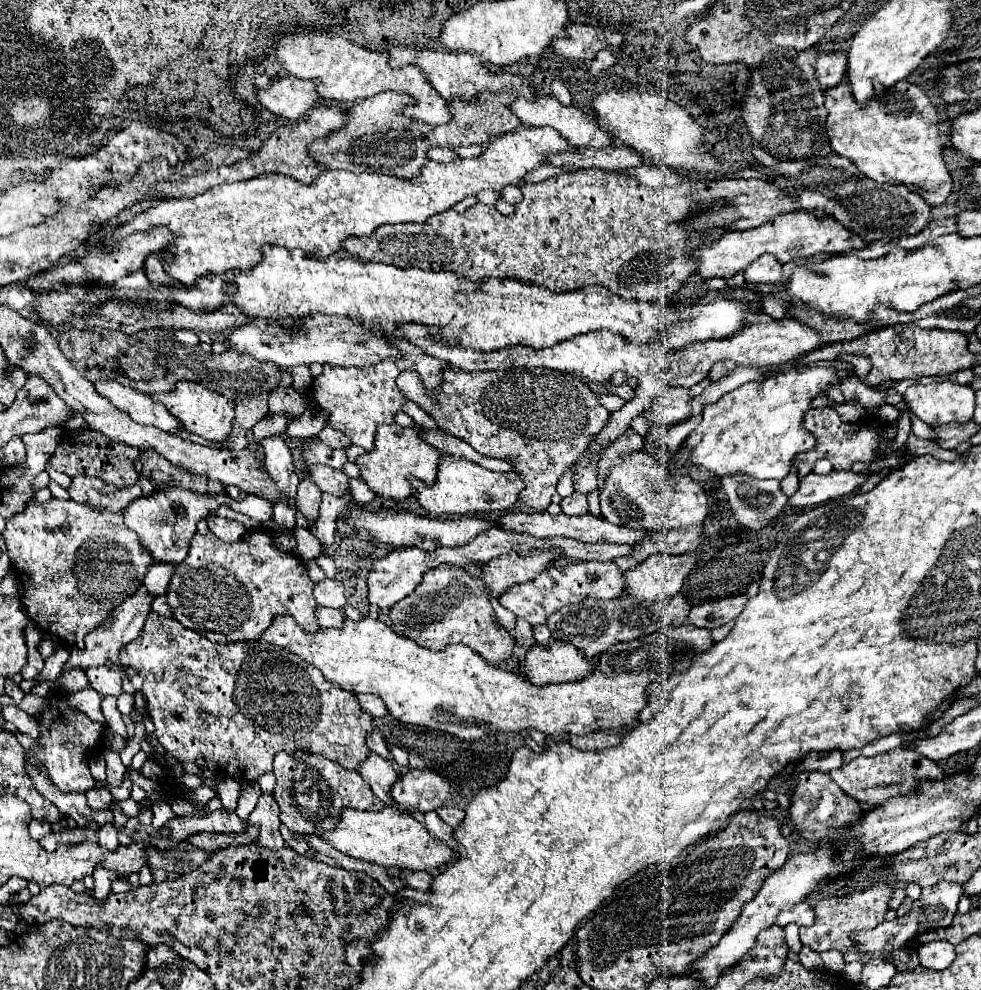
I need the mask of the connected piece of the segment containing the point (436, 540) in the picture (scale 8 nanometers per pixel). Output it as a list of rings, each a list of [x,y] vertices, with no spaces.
[[[351,506],[349,520],[357,528],[365,528],[371,532],[377,540],[393,544],[393,546],[417,546],[423,550],[435,550],[439,546],[463,546],[471,542],[477,534],[485,532],[491,526],[497,526],[495,522],[483,520],[483,518],[427,518],[427,516],[417,516],[409,512],[395,512],[395,510],[381,510],[381,512],[367,512],[361,508]]]

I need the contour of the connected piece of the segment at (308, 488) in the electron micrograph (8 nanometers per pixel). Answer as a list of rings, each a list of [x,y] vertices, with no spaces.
[[[303,478],[299,482],[297,490],[297,510],[307,518],[309,528],[317,522],[319,518],[319,504],[321,504],[321,490],[311,482],[311,478]]]

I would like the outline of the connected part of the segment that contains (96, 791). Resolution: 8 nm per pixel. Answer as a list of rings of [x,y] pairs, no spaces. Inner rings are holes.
[[[93,786],[91,790],[85,792],[85,796],[87,796],[87,804],[91,808],[95,808],[95,810],[109,808],[111,802],[113,802],[113,798],[111,798],[111,794],[109,794],[109,790],[105,786]]]

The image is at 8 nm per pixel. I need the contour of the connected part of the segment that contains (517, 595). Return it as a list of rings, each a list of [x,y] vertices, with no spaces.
[[[577,562],[577,564],[567,564],[567,566],[549,566],[533,582],[525,582],[525,584],[517,584],[517,586],[509,588],[499,598],[499,602],[507,610],[511,610],[515,616],[525,618],[533,626],[539,626],[539,624],[545,624],[545,620],[561,606],[579,604],[591,596],[597,600],[611,600],[623,592],[623,586],[625,584],[621,578],[621,570],[615,564],[611,564],[611,562]]]

